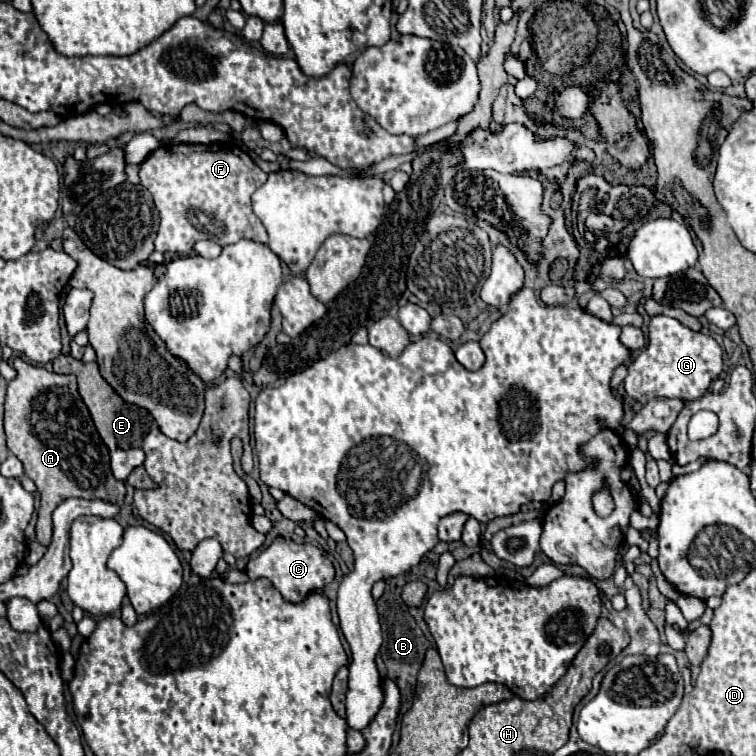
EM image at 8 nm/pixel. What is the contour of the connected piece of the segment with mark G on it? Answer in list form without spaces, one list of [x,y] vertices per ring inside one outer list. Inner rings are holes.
[[[653,317],[645,351],[627,367],[629,373],[623,381],[625,391],[641,405],[655,397],[675,397],[681,401],[699,399],[723,371],[721,355],[723,349],[713,337],[695,333],[671,317]]]

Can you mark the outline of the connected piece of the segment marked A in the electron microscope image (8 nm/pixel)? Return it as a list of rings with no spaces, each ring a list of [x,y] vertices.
[[[15,357],[13,365],[17,377],[9,383],[5,401],[7,447],[19,457],[25,475],[37,485],[41,495],[37,541],[47,547],[51,543],[51,513],[61,501],[81,497],[123,503],[125,485],[109,469],[109,449],[97,435],[93,419],[77,393],[77,377],[29,365],[19,357]]]

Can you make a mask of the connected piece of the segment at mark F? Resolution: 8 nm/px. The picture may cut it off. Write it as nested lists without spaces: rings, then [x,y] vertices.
[[[209,143],[209,145],[163,145],[155,149],[141,165],[141,185],[149,189],[159,211],[159,231],[155,237],[155,251],[191,255],[199,239],[209,239],[219,245],[231,245],[239,239],[249,239],[267,245],[267,233],[251,211],[251,195],[267,181],[253,159],[237,143]]]

